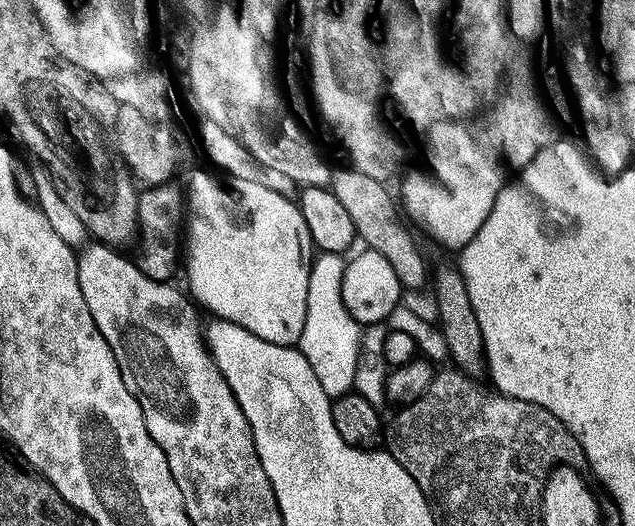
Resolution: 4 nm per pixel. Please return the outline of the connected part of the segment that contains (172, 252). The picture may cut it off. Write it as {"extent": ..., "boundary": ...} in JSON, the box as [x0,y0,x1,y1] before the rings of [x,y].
{"extent":[134,183,186,283],"boundary":[[[176,183],[145,188],[136,198],[138,203],[138,242],[140,254],[134,257],[138,268],[150,279],[165,283],[173,280],[176,260],[182,257],[182,222],[186,217],[186,193]]]}

